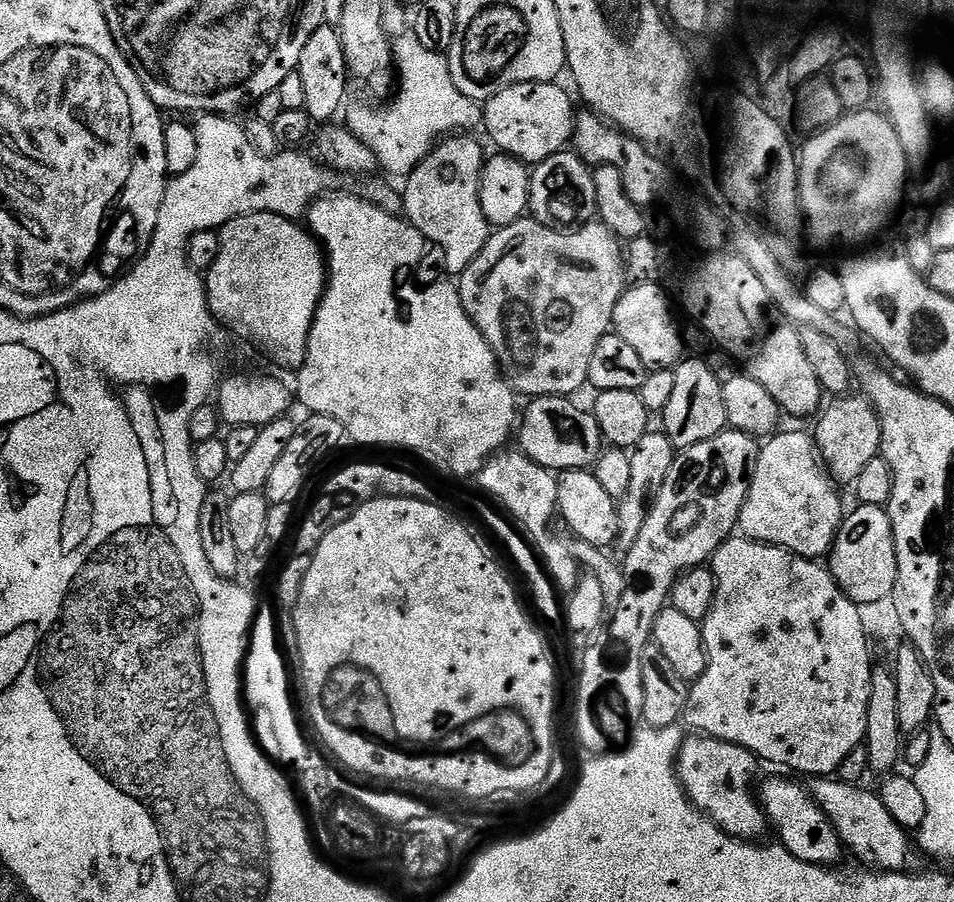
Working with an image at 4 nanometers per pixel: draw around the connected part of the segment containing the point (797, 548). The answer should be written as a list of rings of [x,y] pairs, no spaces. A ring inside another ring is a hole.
[[[777,431],[760,449],[752,471],[752,480],[748,484],[746,502],[742,506],[738,532],[741,537],[756,540],[760,544],[773,544],[790,550],[796,556],[819,561],[831,553],[840,522],[846,515],[846,507],[844,508],[843,502],[840,501],[839,494],[832,489],[833,481],[822,467],[813,437],[809,433],[807,436],[804,432],[784,431]]]

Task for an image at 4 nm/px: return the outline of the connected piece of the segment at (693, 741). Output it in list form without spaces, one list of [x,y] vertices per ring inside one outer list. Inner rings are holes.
[[[692,734],[685,739],[676,757],[676,775],[697,812],[708,816],[728,835],[756,842],[761,839],[764,828],[766,832],[769,827],[768,817],[754,791],[756,764],[757,757],[742,746],[715,740],[713,736]]]

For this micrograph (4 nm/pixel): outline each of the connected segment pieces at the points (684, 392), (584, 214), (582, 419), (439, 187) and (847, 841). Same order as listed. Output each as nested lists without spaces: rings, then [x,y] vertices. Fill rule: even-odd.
[[[684,358],[676,365],[674,390],[670,402],[666,402],[662,419],[662,430],[678,450],[694,446],[698,442],[706,442],[706,438],[714,438],[728,428],[724,385],[718,378],[714,378],[714,374],[703,359]]]
[[[572,150],[555,152],[554,155],[546,158],[541,164],[535,165],[530,172],[528,212],[530,213],[531,219],[537,220],[539,224],[545,224],[547,228],[571,230],[581,224],[593,223],[597,219],[597,215],[592,168]]]
[[[538,396],[523,405],[518,420],[519,451],[538,466],[557,474],[570,470],[591,469],[602,451],[602,437],[596,417],[591,411],[575,408],[567,396]],[[601,444],[601,445],[600,445]]]
[[[453,134],[441,139],[436,147],[429,152],[426,159],[412,171],[403,181],[402,212],[409,224],[414,225],[424,235],[430,245],[422,261],[422,269],[428,278],[456,278],[465,272],[478,258],[482,246],[486,246],[490,235],[490,225],[486,214],[482,214],[480,201],[480,175],[484,169],[486,151],[475,140],[472,134]]]
[[[839,778],[813,779],[810,791],[817,804],[824,809],[824,814],[834,830],[840,835],[841,844],[864,863],[861,865],[865,869],[906,872],[915,865],[912,863],[915,862],[917,853],[914,851],[913,841],[912,844],[908,841],[909,833],[898,822],[894,822],[894,818],[890,818],[890,810],[886,810],[875,791],[867,792],[864,786],[843,784]]]

